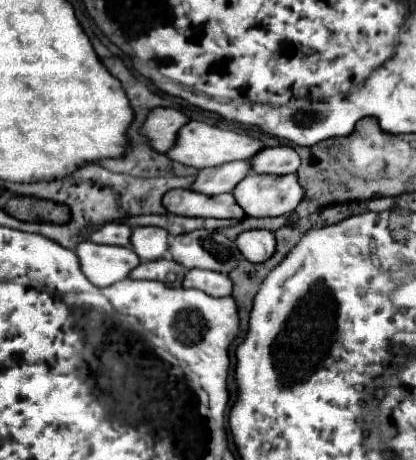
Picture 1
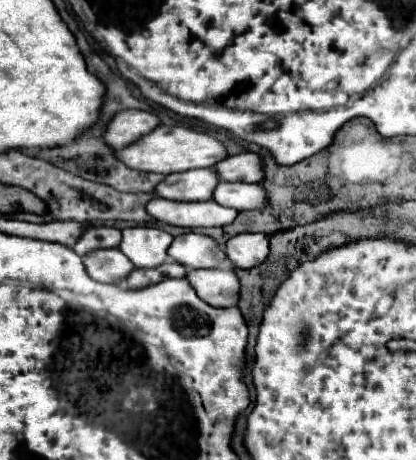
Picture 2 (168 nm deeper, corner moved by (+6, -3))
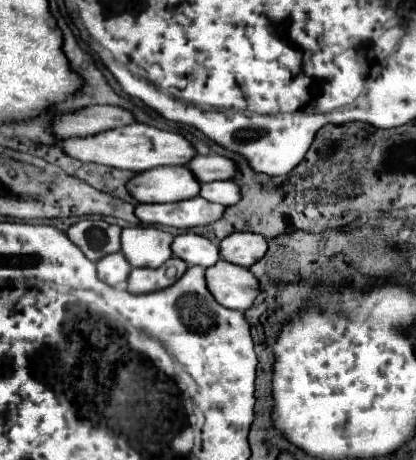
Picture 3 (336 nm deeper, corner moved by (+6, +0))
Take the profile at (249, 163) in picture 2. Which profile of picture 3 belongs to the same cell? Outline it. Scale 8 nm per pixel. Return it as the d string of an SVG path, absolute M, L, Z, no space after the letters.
M218 154L208 156L196 156L190 160L188 168L194 172L194 176L200 182L214 182L214 180L232 180L234 172L238 172L238 166L234 160Z

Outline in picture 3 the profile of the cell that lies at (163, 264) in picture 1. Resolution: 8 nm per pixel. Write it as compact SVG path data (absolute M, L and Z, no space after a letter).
M172 256L172 262L162 264L160 268L154 268L154 270L152 268L134 268L128 276L128 292L144 294L144 292L166 288L166 286L174 284L186 272L186 268L188 268L188 264L174 256Z

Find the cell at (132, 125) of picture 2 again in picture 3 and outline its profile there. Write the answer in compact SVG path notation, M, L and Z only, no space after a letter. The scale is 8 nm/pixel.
M88 106L74 114L66 114L58 118L52 126L52 132L58 138L86 138L98 132L122 128L132 124L134 114L120 106Z

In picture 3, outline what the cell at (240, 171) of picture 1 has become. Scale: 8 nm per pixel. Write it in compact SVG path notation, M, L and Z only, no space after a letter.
M160 166L134 176L128 182L138 203L172 203L200 194L200 182L186 166Z

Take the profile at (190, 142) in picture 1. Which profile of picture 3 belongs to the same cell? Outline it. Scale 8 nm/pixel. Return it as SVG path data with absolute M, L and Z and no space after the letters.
M134 122L124 128L108 130L98 136L88 136L88 138L68 138L60 140L62 150L78 158L82 162L96 162L120 170L132 170L132 172L146 172L158 166L178 166L178 164L188 164L196 156L196 148L178 132L166 132L148 124Z

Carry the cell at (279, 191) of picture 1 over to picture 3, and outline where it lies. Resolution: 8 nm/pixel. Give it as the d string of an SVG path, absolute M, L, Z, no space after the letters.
M232 180L208 182L208 184L202 184L200 196L206 198L208 202L210 200L224 200L224 206L234 206L240 200L240 188Z

